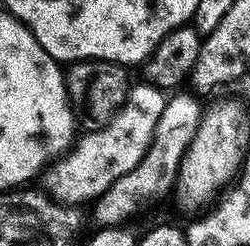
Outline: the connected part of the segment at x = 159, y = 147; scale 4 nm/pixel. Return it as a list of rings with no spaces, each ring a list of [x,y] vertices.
[[[174,94],[167,99],[164,110],[160,114],[160,122],[156,122],[156,130],[150,145],[144,158],[140,158],[140,166],[136,166],[136,170],[128,170],[124,178],[116,178],[116,182],[108,186],[105,194],[93,201],[95,225],[103,228],[125,225],[127,223],[125,220],[132,219],[137,212],[144,211],[153,200],[160,199],[166,191],[169,193],[175,187],[178,167],[197,132],[204,109],[204,104],[198,101],[201,99],[197,95],[178,95],[182,94]]]

